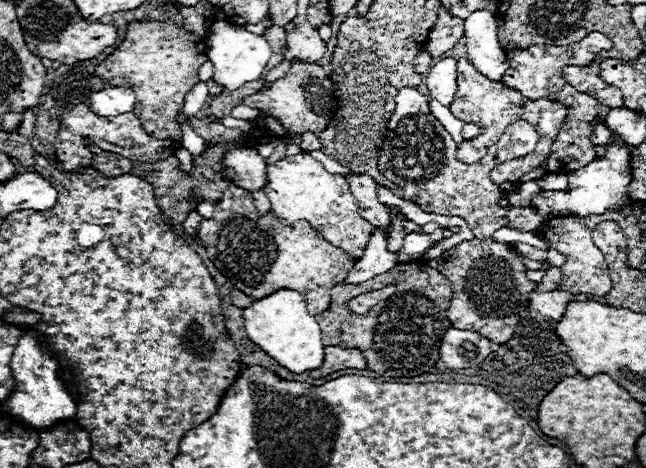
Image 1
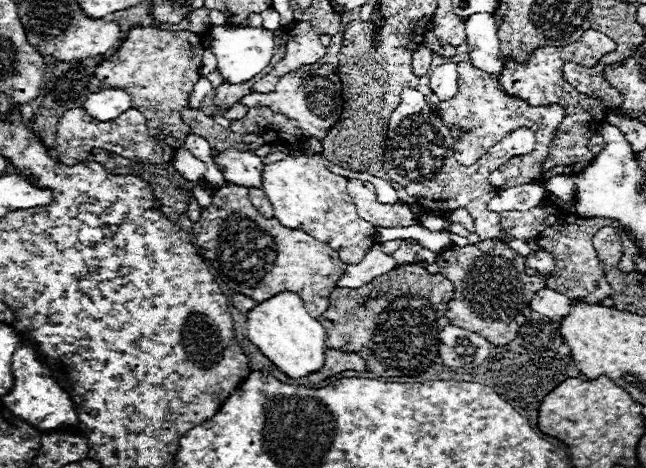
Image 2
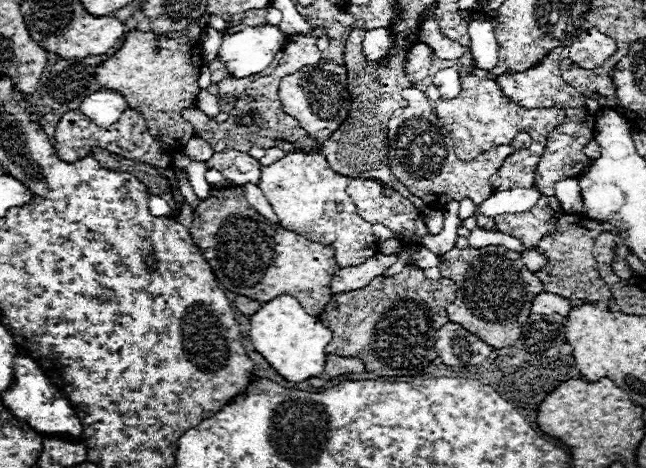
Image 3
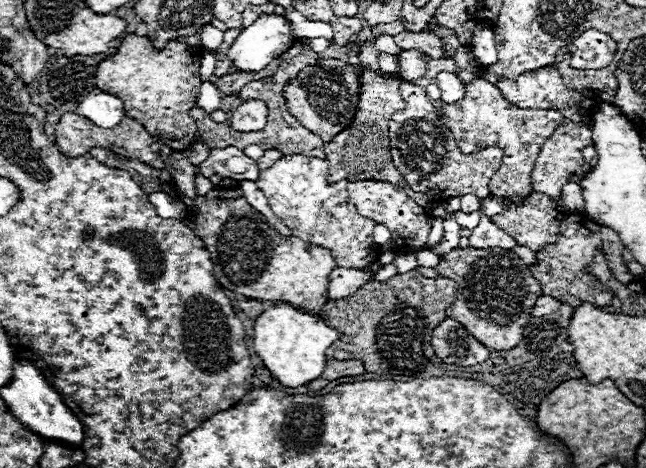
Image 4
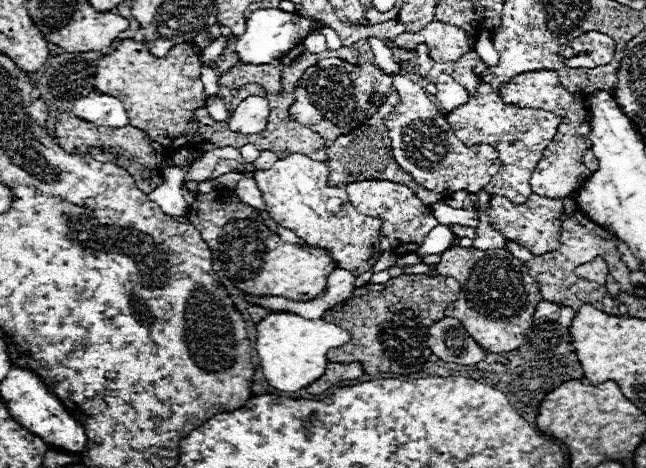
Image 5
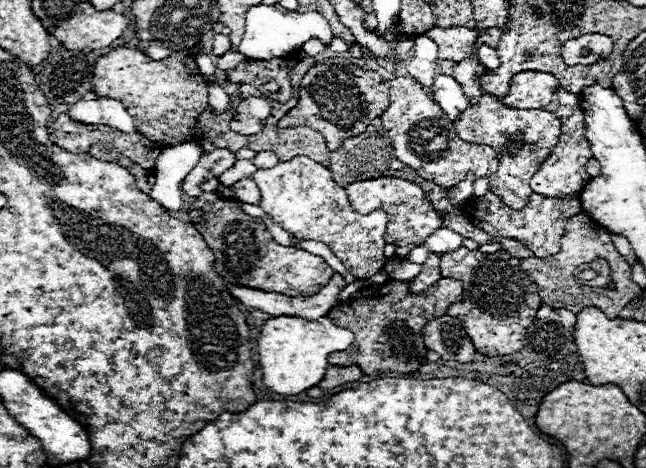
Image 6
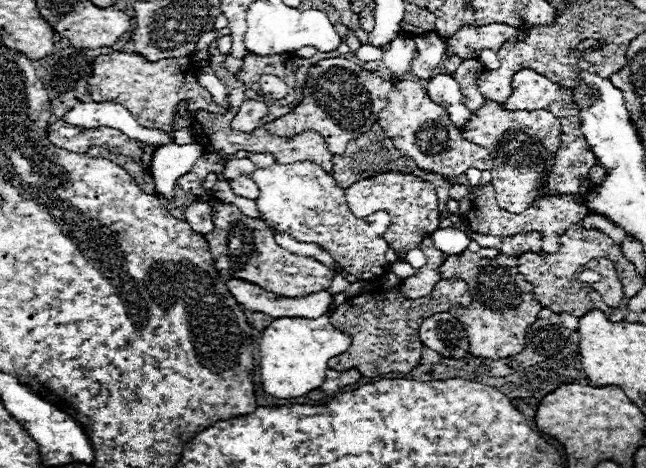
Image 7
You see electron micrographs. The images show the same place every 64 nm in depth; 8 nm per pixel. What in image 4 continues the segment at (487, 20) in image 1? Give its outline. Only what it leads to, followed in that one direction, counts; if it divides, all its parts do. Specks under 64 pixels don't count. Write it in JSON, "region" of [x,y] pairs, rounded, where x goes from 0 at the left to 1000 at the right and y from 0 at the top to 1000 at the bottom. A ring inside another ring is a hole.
{"region":[[[743,47],[743,51],[734,56],[728,107],[734,111],[737,128],[746,141],[762,141],[762,137],[771,132],[771,107],[768,107],[768,90],[765,90],[765,68],[762,68],[762,60],[755,51]]]}

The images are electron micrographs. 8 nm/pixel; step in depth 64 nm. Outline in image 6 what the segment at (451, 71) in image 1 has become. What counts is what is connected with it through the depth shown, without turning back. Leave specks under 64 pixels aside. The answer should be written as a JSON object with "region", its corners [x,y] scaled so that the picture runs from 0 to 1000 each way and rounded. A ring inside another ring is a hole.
{"region":[[[678,158],[669,184],[669,205],[697,256],[706,256],[724,231],[724,209],[718,205],[715,184],[700,162]]]}

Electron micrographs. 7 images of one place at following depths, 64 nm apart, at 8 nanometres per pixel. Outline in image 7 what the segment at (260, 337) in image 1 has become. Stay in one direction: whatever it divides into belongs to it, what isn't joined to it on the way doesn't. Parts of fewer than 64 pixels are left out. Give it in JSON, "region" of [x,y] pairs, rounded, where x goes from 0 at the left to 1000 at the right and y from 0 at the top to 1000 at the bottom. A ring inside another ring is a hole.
{"region":[[[505,675],[495,679],[427,679],[402,722],[406,829],[424,850],[461,850],[502,821],[508,769],[529,756],[542,722],[520,705]]]}

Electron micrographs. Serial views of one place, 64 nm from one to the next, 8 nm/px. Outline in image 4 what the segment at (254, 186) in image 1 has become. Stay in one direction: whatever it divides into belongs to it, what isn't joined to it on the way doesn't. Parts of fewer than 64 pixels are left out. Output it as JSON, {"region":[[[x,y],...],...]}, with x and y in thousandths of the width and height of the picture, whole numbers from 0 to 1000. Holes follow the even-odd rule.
{"region":[[[362,312],[325,321],[322,338],[303,355],[303,368],[310,368],[319,380],[337,372],[347,380],[362,380],[368,389],[372,385],[396,385],[402,372],[396,346],[390,338],[378,333],[375,321],[368,321]]]}

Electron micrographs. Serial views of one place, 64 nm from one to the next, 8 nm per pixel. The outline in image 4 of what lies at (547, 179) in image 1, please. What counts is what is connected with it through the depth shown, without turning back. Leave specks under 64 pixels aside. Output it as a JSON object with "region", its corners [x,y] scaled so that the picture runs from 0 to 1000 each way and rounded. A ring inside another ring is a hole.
{"region":[[[879,389],[870,402],[870,436],[885,453],[901,453],[901,410],[892,389]]]}

